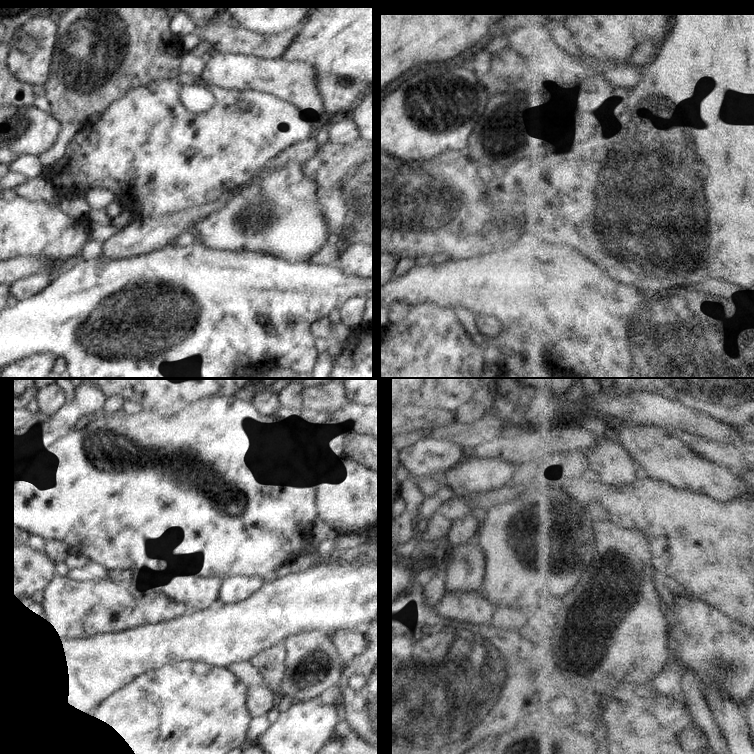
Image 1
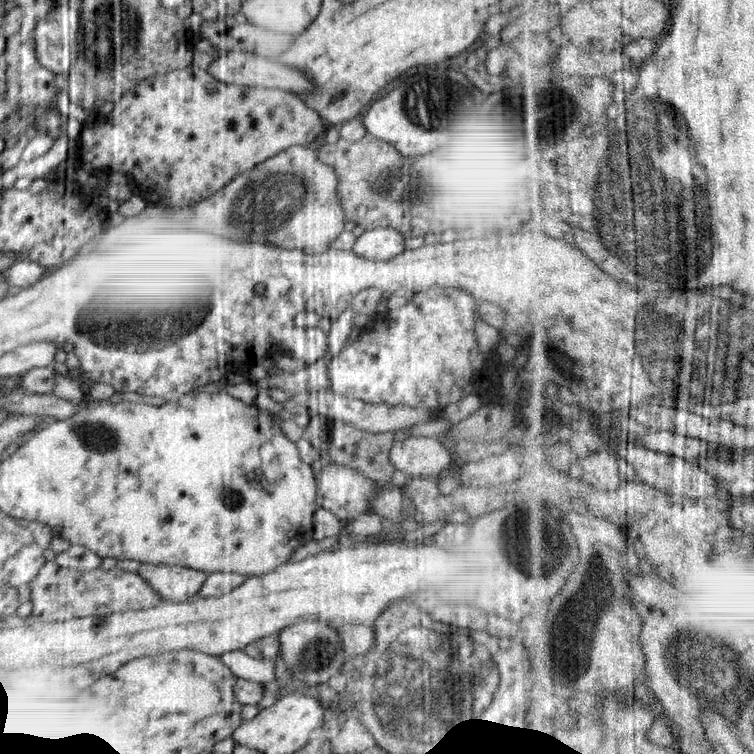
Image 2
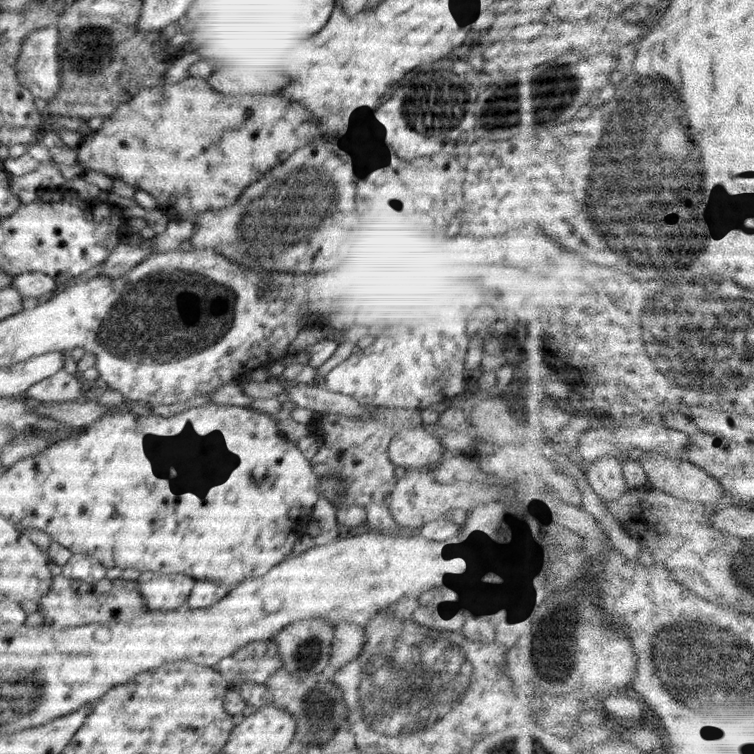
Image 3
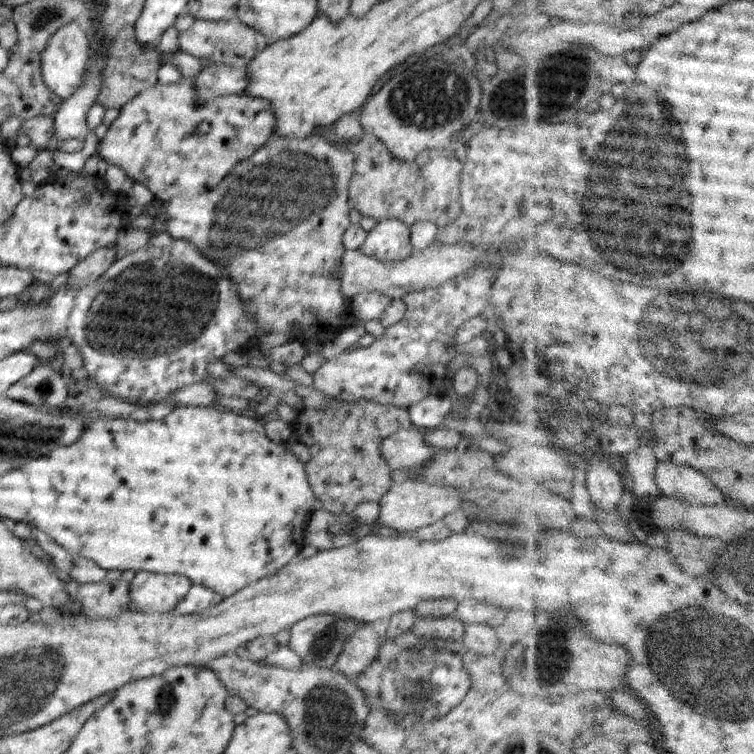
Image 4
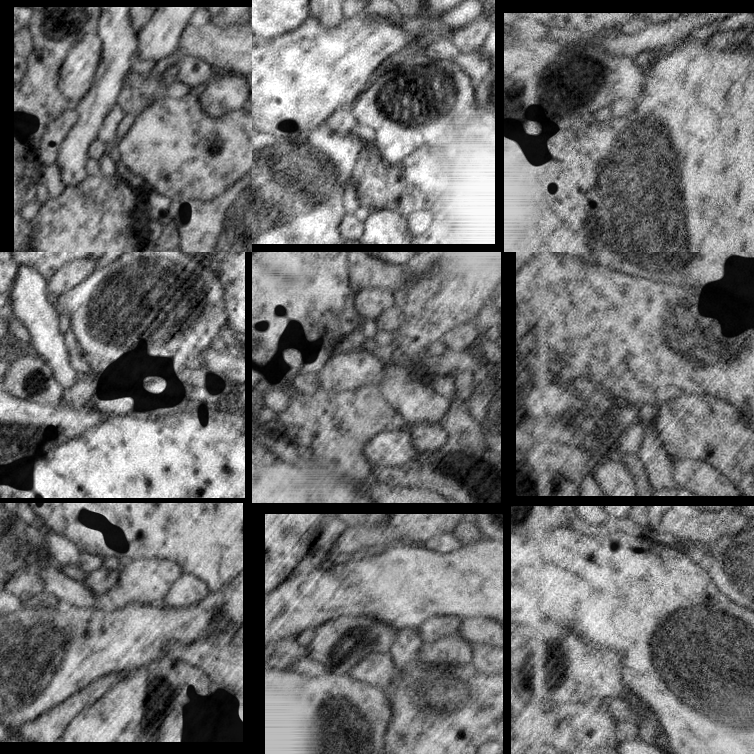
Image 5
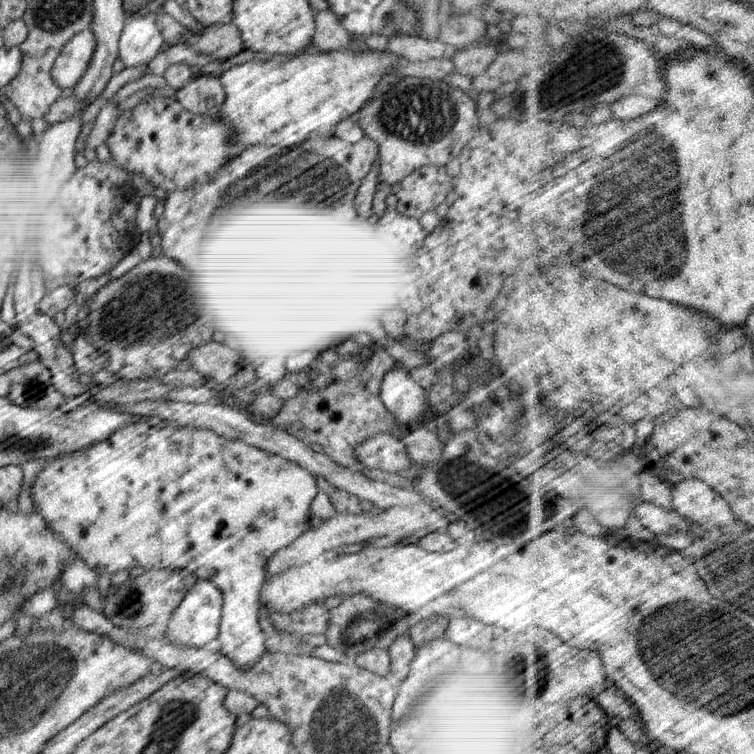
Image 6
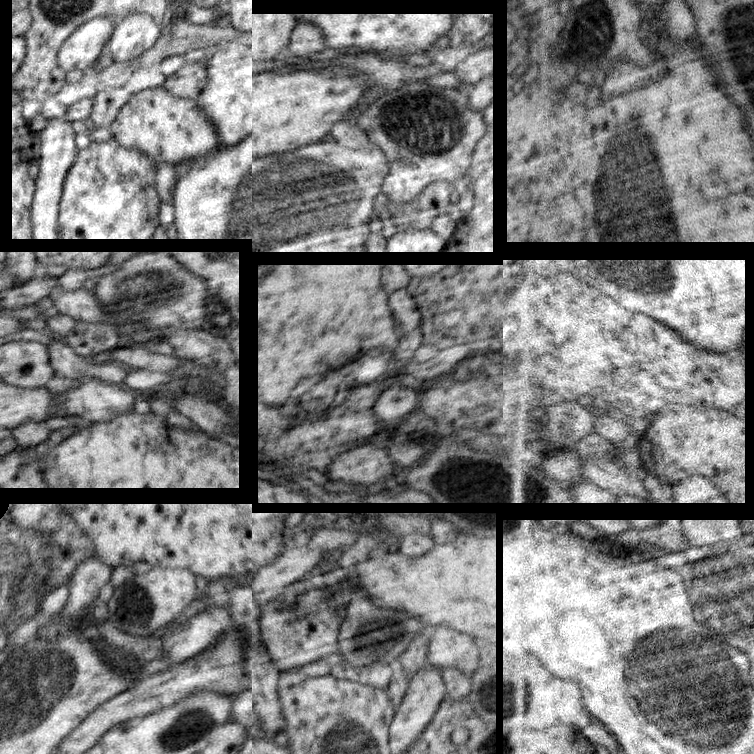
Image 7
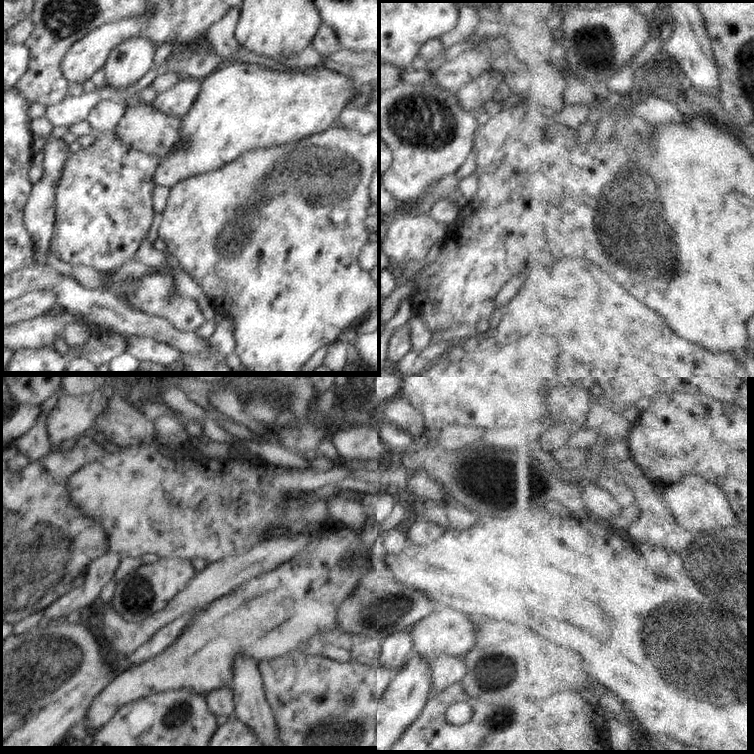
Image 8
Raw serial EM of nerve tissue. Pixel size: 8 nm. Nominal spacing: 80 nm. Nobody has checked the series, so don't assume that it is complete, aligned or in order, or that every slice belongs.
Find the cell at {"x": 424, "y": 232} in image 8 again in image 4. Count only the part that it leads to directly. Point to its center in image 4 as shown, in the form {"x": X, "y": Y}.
{"x": 390, "y": 241}

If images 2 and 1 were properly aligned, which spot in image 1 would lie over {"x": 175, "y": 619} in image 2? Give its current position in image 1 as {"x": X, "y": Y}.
{"x": 188, "y": 630}

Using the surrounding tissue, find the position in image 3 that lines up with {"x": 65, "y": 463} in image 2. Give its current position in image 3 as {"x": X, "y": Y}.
{"x": 68, "y": 472}

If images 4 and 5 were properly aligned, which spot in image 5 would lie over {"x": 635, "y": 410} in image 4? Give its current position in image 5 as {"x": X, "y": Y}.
{"x": 647, "y": 403}

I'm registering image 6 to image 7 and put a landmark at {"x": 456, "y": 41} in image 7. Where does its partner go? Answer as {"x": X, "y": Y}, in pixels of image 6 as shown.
{"x": 445, "y": 40}

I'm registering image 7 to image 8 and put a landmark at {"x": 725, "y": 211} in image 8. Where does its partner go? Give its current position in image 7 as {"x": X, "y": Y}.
{"x": 718, "y": 197}

